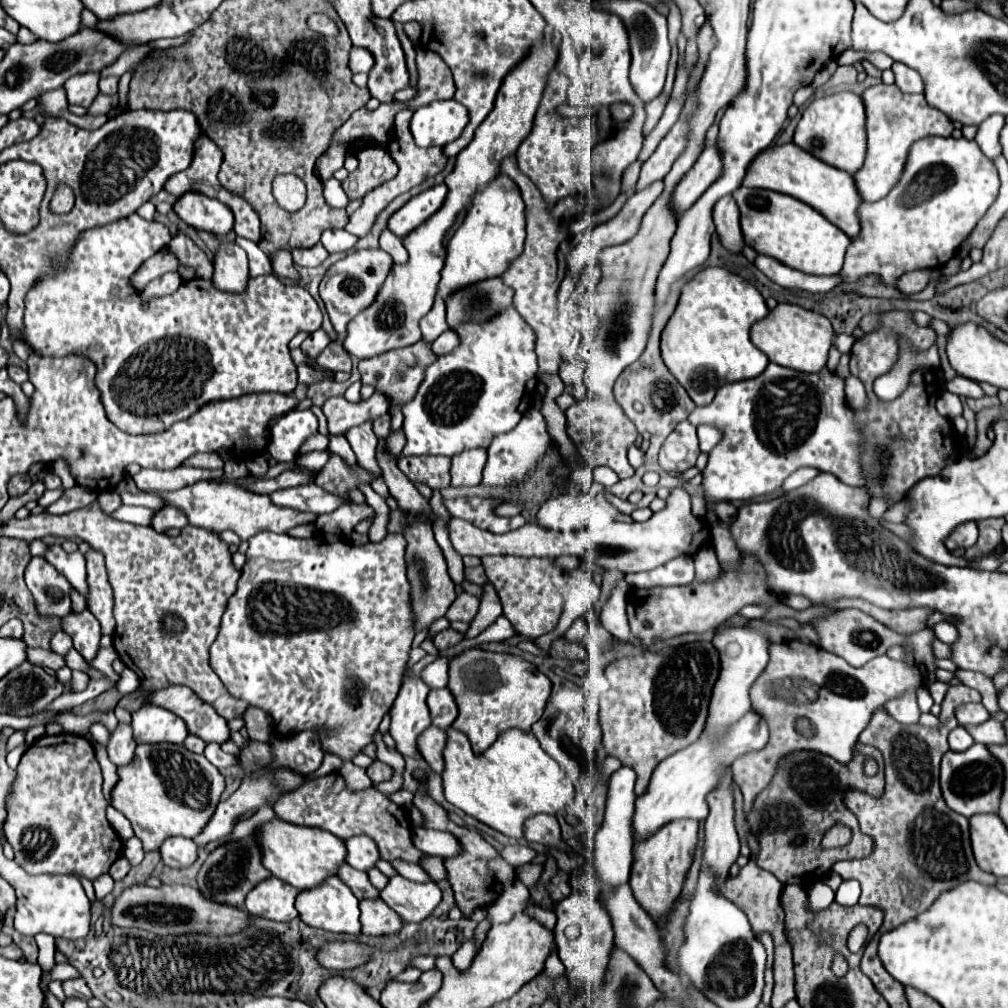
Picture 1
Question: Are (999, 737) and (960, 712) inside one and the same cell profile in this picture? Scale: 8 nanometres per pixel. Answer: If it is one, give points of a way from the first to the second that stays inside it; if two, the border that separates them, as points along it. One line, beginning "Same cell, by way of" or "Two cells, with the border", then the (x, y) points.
Two cells, with the border (964, 726), (968, 724), (978, 725), (984, 723), (985, 721), (987, 721), (987, 719), (991, 718)

